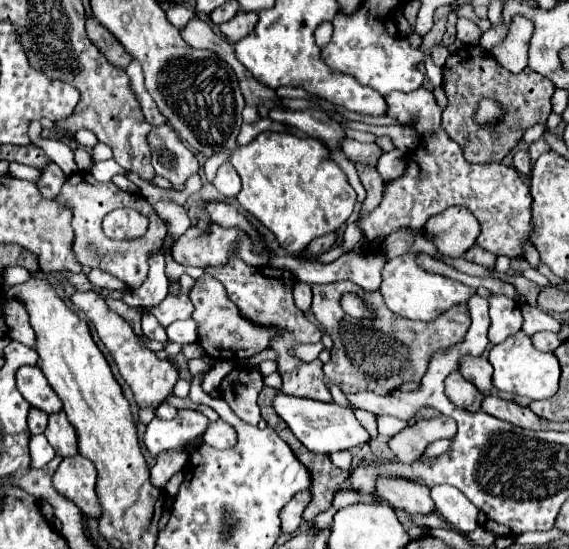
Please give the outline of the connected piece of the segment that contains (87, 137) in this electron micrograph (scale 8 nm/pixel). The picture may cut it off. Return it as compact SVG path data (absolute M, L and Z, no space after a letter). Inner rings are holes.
M81 129L81 131L77 131L77 133L75 133L75 141L77 141L79 145L83 145L83 147L91 149L91 147L97 143L97 137L95 137L91 131Z

